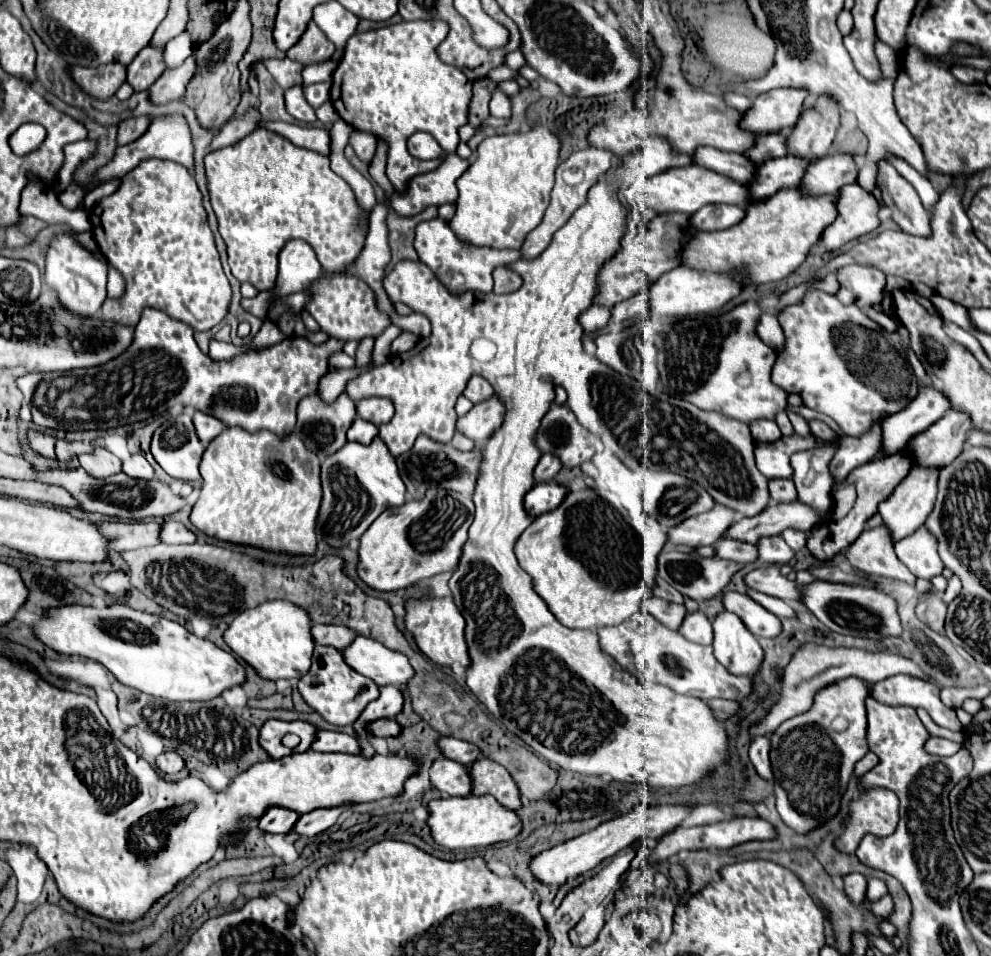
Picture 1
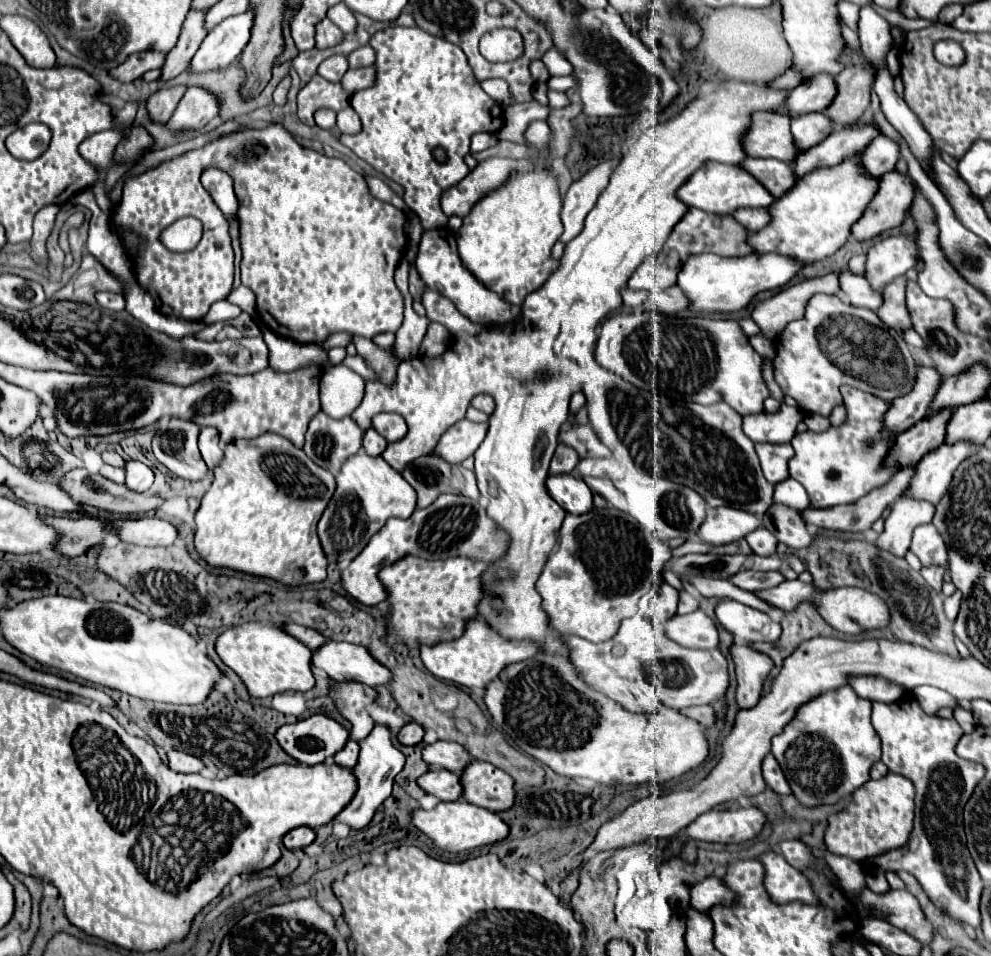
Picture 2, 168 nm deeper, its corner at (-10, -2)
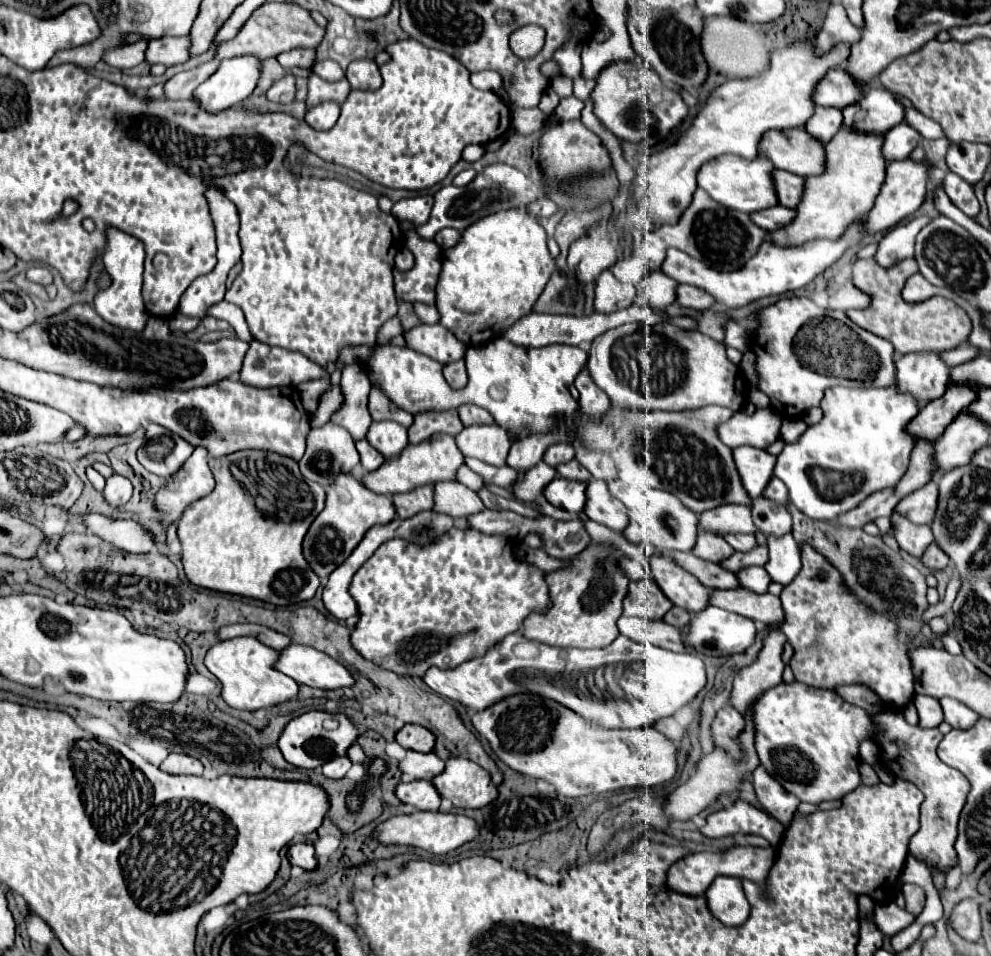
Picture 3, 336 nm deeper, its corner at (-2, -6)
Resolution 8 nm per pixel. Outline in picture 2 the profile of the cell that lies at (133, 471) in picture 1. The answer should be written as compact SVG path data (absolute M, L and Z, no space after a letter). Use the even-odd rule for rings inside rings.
M129 460L125 464L125 474L127 474L125 484L135 492L147 492L153 484L153 478L155 478L153 470L139 460Z

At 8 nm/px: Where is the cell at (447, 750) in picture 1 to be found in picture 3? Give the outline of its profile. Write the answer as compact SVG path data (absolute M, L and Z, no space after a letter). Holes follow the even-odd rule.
M407 750L405 758L399 762L403 780L433 780L437 774L443 772L443 768L445 762L437 758L435 752L421 754L415 750Z

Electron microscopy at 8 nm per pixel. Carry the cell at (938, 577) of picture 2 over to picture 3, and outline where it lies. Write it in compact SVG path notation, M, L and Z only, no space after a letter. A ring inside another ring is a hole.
M937 542L929 544L929 548L925 550L921 560L931 568L945 568L951 562L949 556L945 556L945 552L941 552L941 548L937 548Z

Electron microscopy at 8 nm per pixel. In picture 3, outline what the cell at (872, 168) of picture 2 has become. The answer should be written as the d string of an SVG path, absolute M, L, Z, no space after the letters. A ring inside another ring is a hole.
M901 122L901 124L897 124L897 128L891 128L885 134L885 144L883 144L885 158L887 160L905 160L919 142L921 142L921 134L907 122Z

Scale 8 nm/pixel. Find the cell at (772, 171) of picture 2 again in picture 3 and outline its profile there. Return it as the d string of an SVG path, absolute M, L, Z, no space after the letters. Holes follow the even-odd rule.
M775 170L773 180L775 180L779 204L783 204L787 208L797 208L797 204L801 202L801 192L803 192L805 180L801 176L785 172L785 170Z

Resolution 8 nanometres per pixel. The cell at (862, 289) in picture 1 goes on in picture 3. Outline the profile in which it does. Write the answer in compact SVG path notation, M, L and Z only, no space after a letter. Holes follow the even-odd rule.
M917 216L909 220L907 224L895 226L885 236L879 240L879 250L875 254L875 260L883 266L889 268L905 258L913 258L915 252L915 236L921 232L925 224L929 224L931 218L927 216Z

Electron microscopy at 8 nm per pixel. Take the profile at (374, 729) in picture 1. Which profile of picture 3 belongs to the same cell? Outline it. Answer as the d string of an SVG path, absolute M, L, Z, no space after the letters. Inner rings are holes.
M405 724L395 740L407 748L407 750L417 750L417 752L433 752L435 748L435 736L433 732L429 732L427 728L419 726L419 724Z

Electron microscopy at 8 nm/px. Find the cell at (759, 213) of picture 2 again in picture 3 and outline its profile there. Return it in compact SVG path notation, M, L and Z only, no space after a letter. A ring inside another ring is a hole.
M781 204L751 214L751 220L753 220L759 228L763 228L765 232L775 232L777 228L787 226L793 218L795 218L795 210L785 208L785 206L781 206Z

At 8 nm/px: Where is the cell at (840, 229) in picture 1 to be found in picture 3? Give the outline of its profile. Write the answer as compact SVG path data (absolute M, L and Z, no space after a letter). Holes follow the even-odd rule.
M911 158L891 162L889 168L887 168L887 180L885 180L877 200L875 200L875 206L867 214L867 222L865 222L867 232L875 234L875 232L889 230L891 226L899 224L903 218L913 216L919 210L919 206L925 202L927 184L929 184L929 172L931 172L929 162L915 162Z

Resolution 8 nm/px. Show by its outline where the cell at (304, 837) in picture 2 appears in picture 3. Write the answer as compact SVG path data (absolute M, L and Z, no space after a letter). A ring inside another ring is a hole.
M299 842L299 844L291 844L287 858L291 862L291 866L299 866L303 870L315 870L317 868L317 858L315 858L315 848L311 844Z

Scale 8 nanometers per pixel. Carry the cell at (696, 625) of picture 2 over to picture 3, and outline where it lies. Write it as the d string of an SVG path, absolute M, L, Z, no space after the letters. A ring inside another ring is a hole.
M627 618L617 620L617 628L623 636L633 642L653 644L671 652L687 652L687 644L681 640L681 634L675 626L665 624L663 620L645 620L645 618Z

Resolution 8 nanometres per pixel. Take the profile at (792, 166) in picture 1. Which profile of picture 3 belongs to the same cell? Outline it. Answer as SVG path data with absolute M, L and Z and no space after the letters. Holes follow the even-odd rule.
M871 84L863 98L843 108L843 122L861 132L887 132L905 118L905 106L881 84Z

